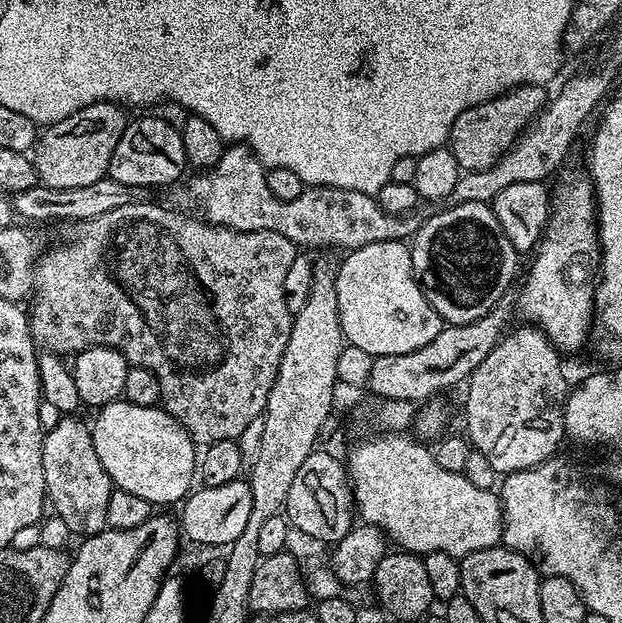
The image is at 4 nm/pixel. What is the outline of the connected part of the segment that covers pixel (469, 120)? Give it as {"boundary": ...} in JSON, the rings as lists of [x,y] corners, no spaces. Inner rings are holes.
{"boundary":[[[517,85],[499,97],[468,107],[452,123],[448,147],[464,171],[491,169],[514,146],[541,109],[546,108],[548,89],[545,85]]]}

